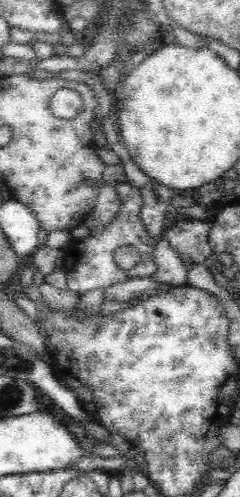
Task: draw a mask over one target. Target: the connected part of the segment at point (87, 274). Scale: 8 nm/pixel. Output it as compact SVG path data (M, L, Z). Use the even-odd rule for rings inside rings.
M120 182L115 185L116 192L122 200L122 206L117 216L107 226L98 229L99 225L90 224L91 230L88 238L78 238L78 243L72 248L70 255L64 257L64 268L67 281L67 289L74 291L82 296L86 291L98 289L98 287L110 287L115 283L120 283L135 277L150 277L156 273L156 262L154 262L154 247L150 243L151 236L148 230L144 228L144 222L140 218L140 209L143 207L143 200L139 189L126 182ZM128 245L136 247L140 253L140 260L129 270L122 270L114 262L114 251L117 247Z

